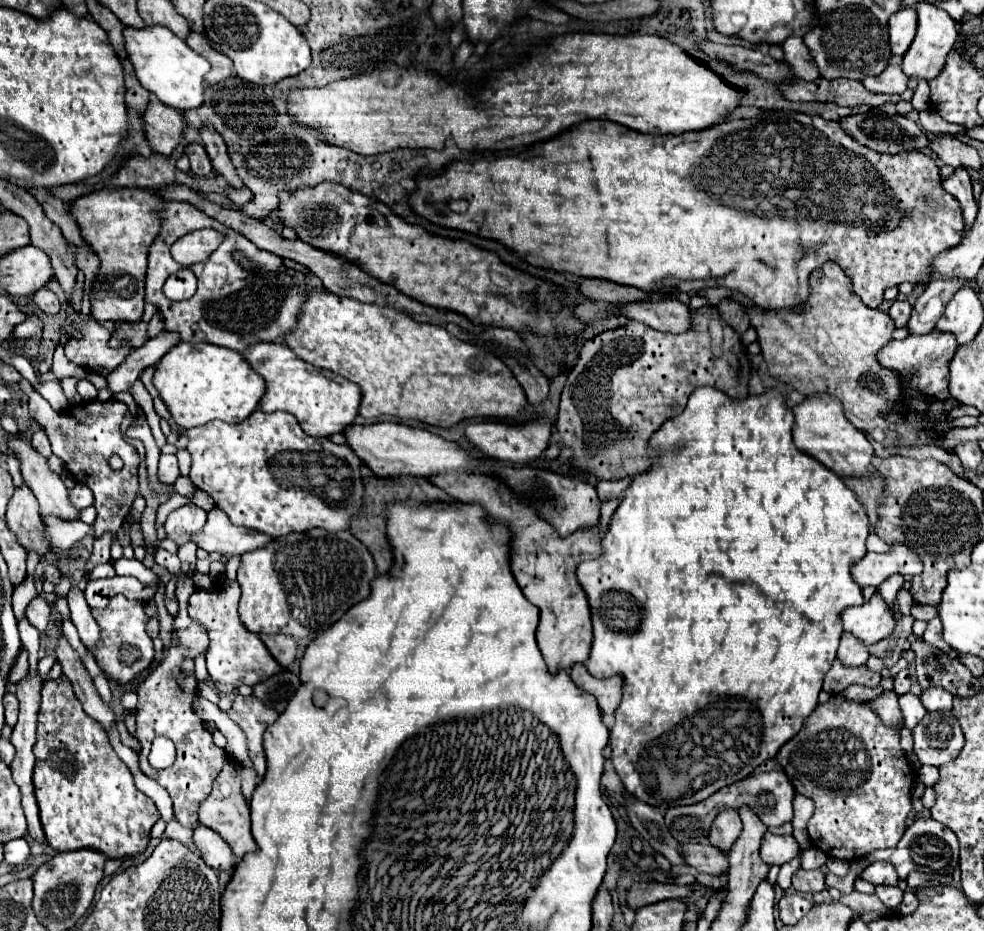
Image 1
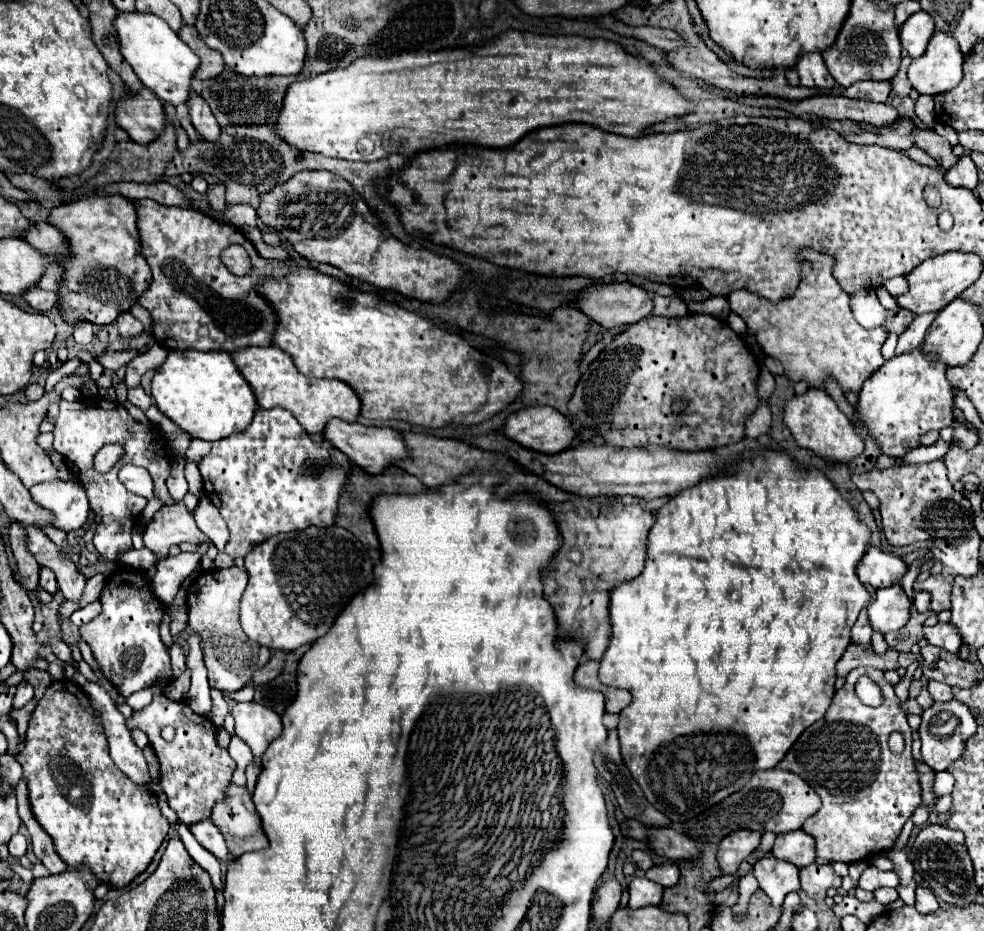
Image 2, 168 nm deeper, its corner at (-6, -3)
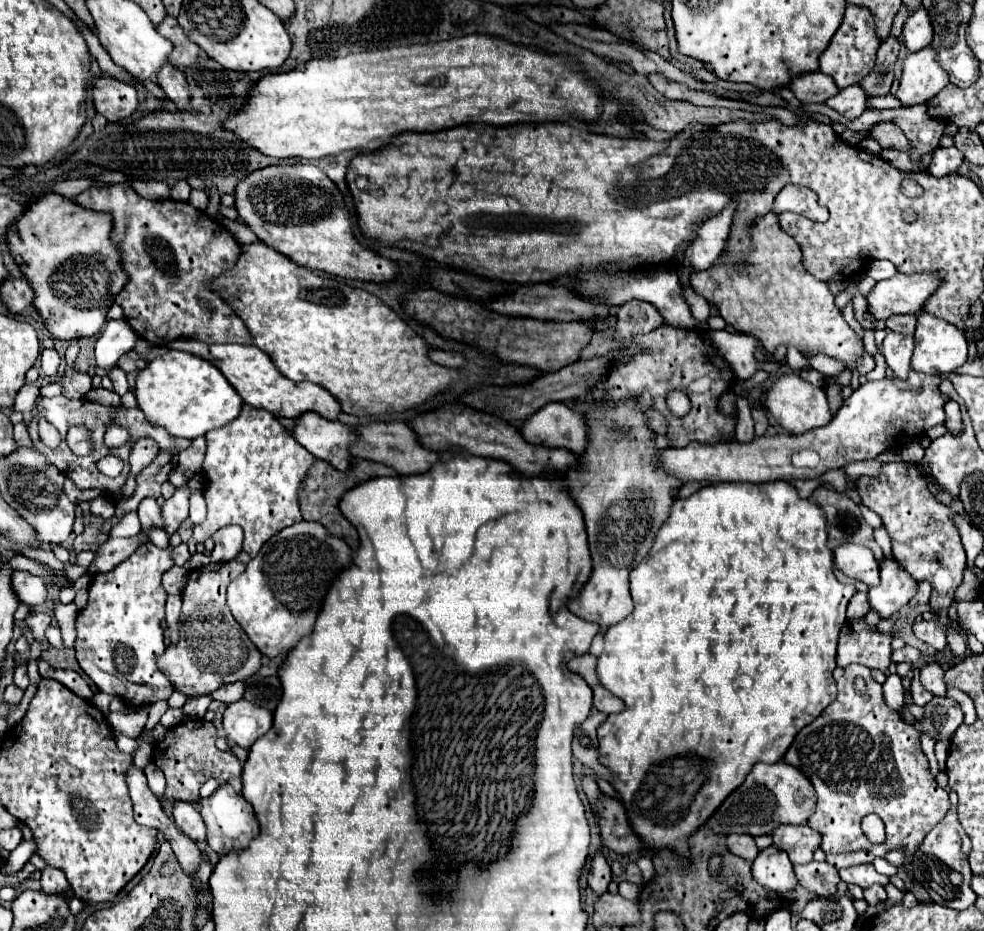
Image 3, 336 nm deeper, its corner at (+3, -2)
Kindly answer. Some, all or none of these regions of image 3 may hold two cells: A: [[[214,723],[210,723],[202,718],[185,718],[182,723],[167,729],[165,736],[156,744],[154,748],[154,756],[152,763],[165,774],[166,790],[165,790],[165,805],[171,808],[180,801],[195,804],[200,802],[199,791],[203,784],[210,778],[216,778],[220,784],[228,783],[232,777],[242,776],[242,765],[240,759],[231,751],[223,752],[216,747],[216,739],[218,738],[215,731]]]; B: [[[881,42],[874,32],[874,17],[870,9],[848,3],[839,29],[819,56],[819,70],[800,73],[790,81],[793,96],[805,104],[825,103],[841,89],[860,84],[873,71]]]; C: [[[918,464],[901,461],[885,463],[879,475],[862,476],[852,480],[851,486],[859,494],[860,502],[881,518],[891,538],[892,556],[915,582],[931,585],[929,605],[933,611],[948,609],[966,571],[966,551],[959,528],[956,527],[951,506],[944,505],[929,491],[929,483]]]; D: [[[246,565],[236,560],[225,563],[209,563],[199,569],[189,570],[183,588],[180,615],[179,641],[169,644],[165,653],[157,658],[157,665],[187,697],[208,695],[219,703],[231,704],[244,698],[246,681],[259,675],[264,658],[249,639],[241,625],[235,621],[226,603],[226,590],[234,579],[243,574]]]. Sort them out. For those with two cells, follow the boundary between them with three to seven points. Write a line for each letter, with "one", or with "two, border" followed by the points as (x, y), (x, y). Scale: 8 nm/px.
A: one
B: two, border (818, 70), (827, 74), (839, 90)
C: one
D: two, border (244, 680), (235, 680), (223, 684), (210, 696)

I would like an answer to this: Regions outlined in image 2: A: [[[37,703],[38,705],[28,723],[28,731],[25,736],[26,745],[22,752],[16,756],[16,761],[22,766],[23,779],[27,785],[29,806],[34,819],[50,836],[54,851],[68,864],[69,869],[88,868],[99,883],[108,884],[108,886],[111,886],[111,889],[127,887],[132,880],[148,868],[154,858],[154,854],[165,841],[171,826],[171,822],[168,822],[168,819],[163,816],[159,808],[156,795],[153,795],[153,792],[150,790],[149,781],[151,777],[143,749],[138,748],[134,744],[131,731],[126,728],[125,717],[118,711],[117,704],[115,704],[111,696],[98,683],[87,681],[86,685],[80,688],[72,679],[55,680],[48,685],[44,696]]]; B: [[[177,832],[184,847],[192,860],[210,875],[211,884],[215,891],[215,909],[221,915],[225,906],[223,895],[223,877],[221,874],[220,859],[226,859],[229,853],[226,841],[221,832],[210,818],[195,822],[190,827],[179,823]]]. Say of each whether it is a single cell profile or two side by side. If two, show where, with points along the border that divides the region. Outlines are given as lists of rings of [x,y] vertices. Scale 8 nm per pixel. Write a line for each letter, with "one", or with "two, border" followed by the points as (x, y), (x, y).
A: two, border (83, 688), (100, 717), (111, 760), (135, 784), (149, 789)
B: two, border (190, 827), (189, 830), (195, 839), (219, 859)

